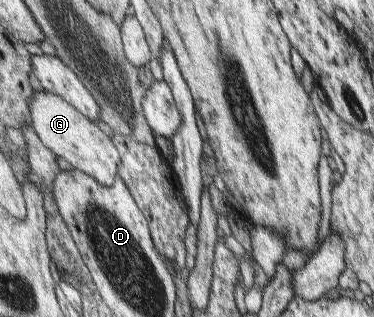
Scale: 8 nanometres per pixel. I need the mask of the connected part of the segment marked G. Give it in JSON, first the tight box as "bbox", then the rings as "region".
{"bbox":[30,91,122,187],"region":[[[48,91],[36,92],[30,103],[34,134],[57,157],[65,159],[71,167],[94,177],[100,184],[111,187],[119,178],[122,156],[111,137],[101,132],[89,118],[85,117],[69,101]]]}

